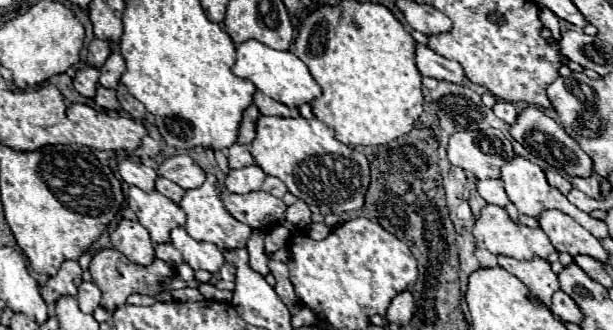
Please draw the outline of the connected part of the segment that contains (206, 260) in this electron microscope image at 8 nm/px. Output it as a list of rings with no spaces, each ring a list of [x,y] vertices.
[[[184,228],[172,230],[172,244],[176,250],[180,250],[180,254],[184,256],[184,262],[192,270],[208,270],[210,274],[214,274],[224,264],[224,256],[214,244],[198,242],[190,238]]]

